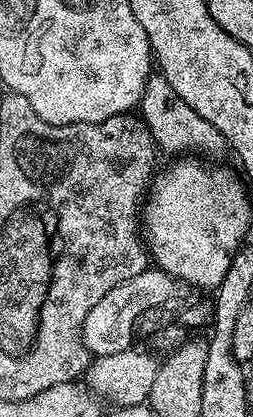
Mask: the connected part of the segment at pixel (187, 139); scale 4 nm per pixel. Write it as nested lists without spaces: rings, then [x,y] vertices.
[[[160,73],[151,74],[146,83],[140,104],[140,117],[152,133],[157,150],[167,151],[170,157],[202,153],[198,151],[211,151],[212,154],[218,155],[222,150],[227,150],[226,138],[216,129],[212,129],[212,125],[208,125],[208,121],[204,121],[204,117],[196,113],[196,109],[191,109]]]

